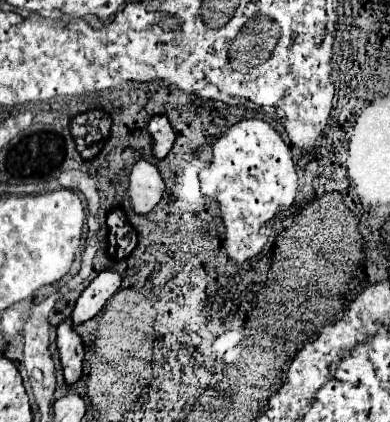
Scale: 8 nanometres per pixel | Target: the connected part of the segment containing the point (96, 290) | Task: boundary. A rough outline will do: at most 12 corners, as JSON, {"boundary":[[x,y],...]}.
{"boundary":[[102,271],[76,299],[72,325],[92,319],[122,277]]}

